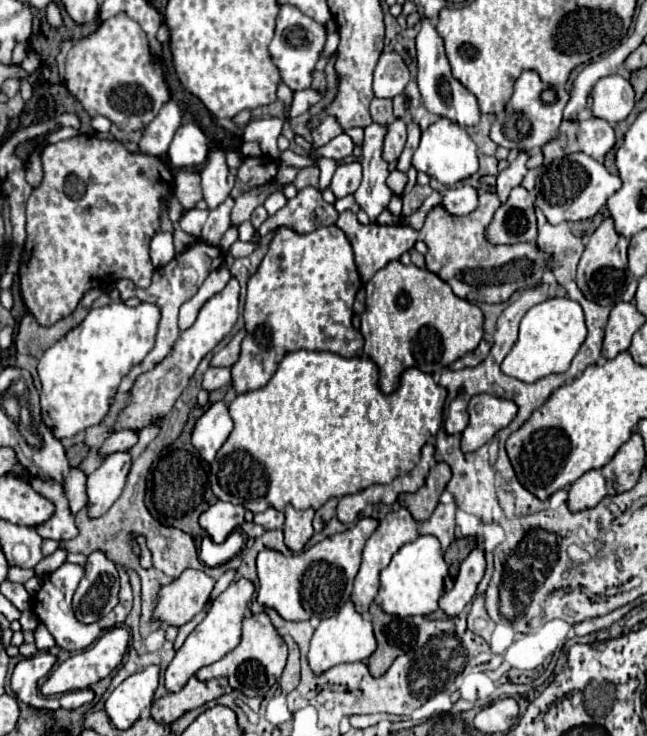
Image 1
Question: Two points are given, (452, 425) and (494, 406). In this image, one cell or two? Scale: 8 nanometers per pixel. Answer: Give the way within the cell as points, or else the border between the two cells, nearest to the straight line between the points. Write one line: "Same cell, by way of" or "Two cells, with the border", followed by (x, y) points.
Two cells, with the border (459, 435), (465, 430), (465, 427), (467, 427), (467, 425), (469, 424), (469, 414), (467, 413), (468, 398)

